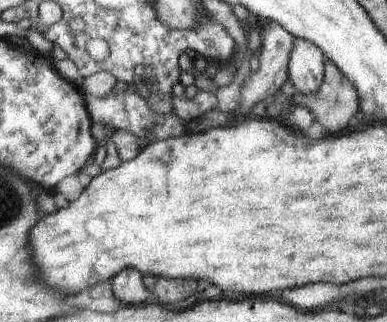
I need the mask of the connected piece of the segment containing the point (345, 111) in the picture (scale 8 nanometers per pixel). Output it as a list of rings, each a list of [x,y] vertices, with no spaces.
[[[331,59],[324,61],[324,78],[319,91],[315,95],[295,94],[291,101],[294,108],[305,106],[309,109],[313,119],[329,133],[343,131],[360,111],[357,89]]]

